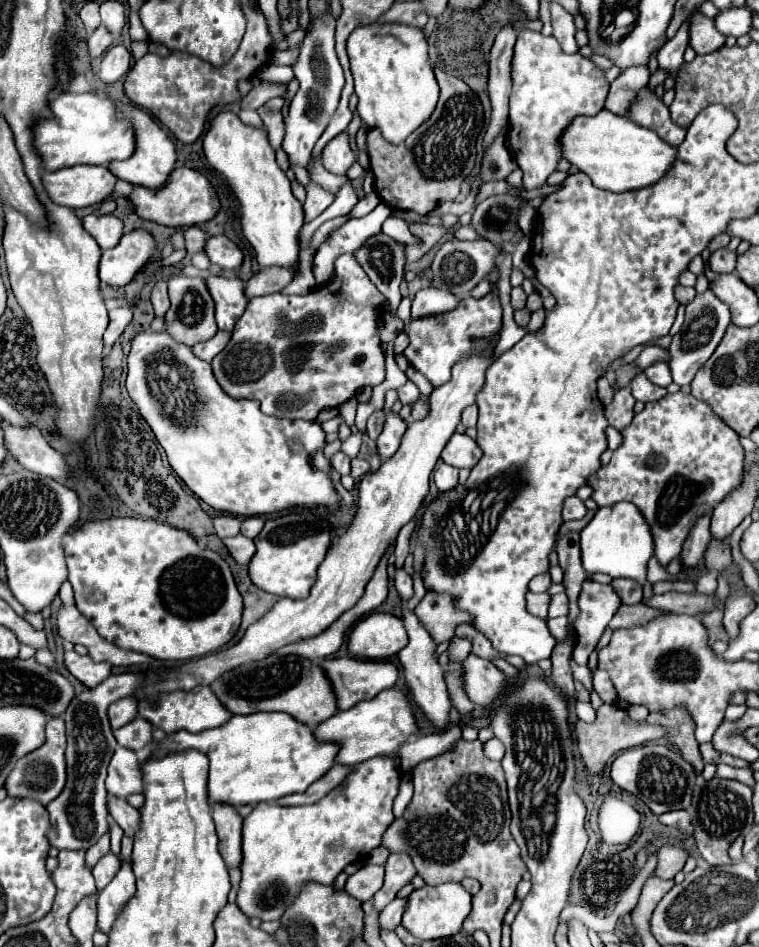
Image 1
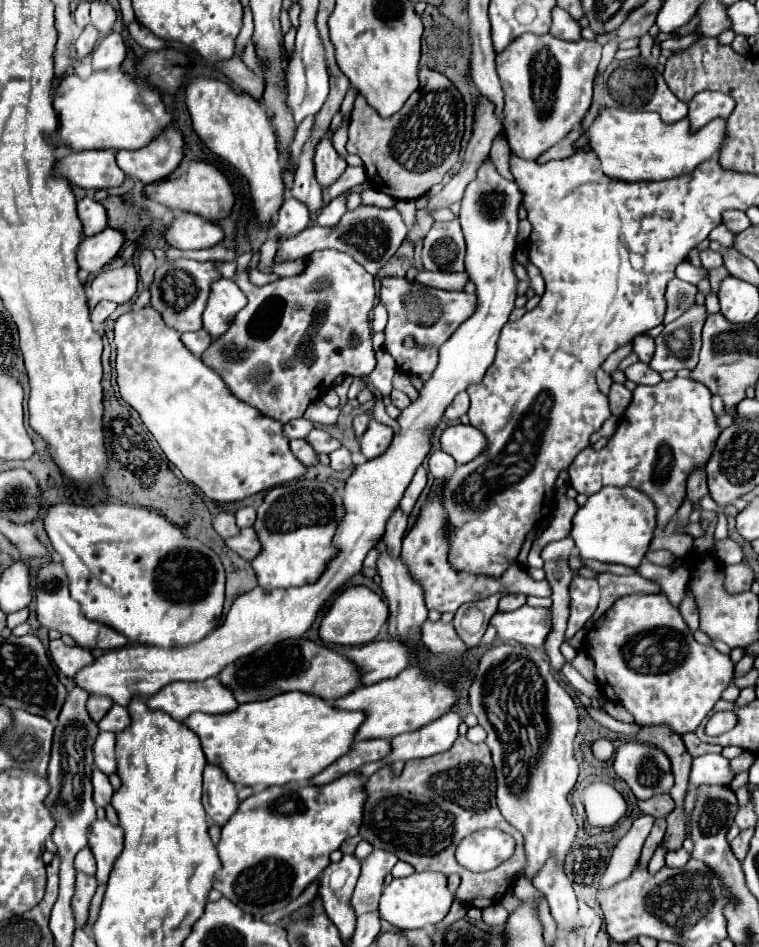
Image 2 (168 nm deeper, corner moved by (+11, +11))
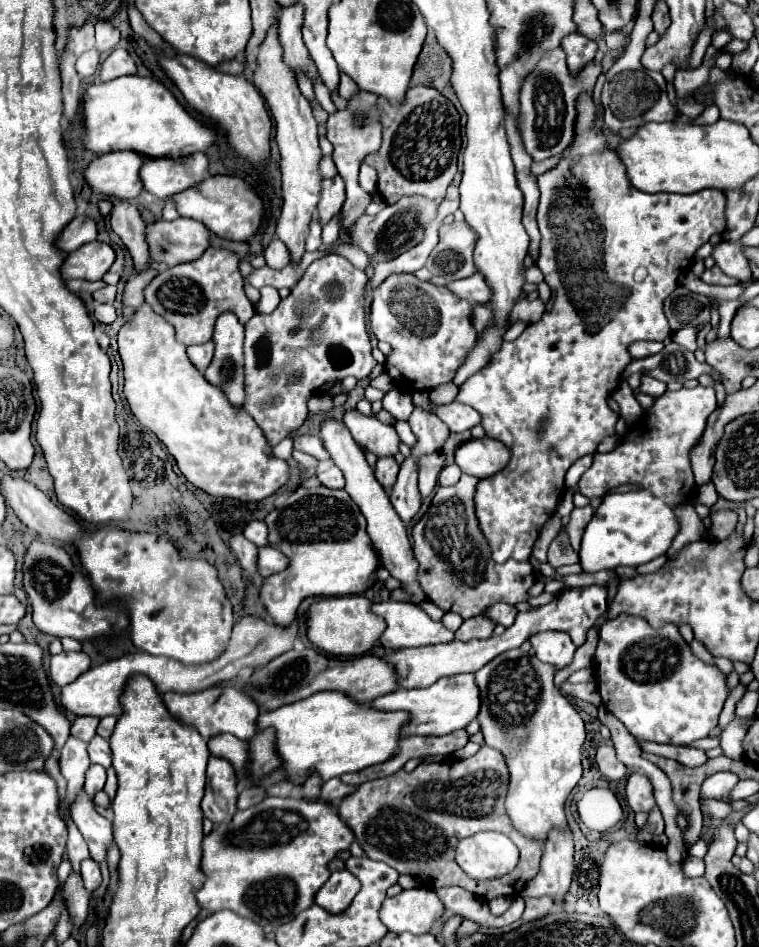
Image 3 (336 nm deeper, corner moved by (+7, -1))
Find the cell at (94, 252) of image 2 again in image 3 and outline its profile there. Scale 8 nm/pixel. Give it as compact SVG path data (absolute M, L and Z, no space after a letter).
M88 242L82 248L66 254L60 274L64 282L70 280L100 280L114 262L114 250L102 242Z

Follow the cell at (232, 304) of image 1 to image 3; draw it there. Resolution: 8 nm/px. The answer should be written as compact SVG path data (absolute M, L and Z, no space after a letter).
M226 312L218 318L216 328L214 328L214 344L216 344L216 352L214 358L210 362L210 366L206 368L204 376L210 384L218 386L226 398L230 400L232 406L242 408L244 400L246 400L246 390L244 390L244 326L236 320L236 314Z

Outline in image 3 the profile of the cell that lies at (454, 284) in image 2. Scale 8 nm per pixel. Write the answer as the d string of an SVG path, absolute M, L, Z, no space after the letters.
M480 272L468 276L468 278L462 278L462 280L456 280L456 282L450 282L448 288L452 288L452 292L456 292L456 296L468 300L468 302L488 302L492 298L492 288L490 284L486 282L484 276L480 276Z

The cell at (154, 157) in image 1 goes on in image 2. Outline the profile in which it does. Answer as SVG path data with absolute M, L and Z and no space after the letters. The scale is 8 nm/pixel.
M166 128L142 150L118 150L116 162L128 178L152 184L166 178L180 164L184 156L182 148L182 134L174 128Z

